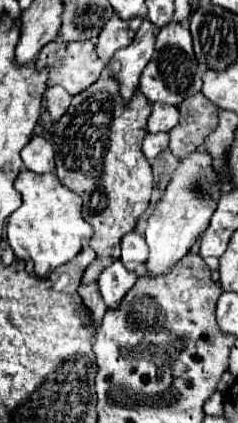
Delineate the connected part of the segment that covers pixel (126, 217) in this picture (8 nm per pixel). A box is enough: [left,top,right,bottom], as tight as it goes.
[51,76,153,284]

